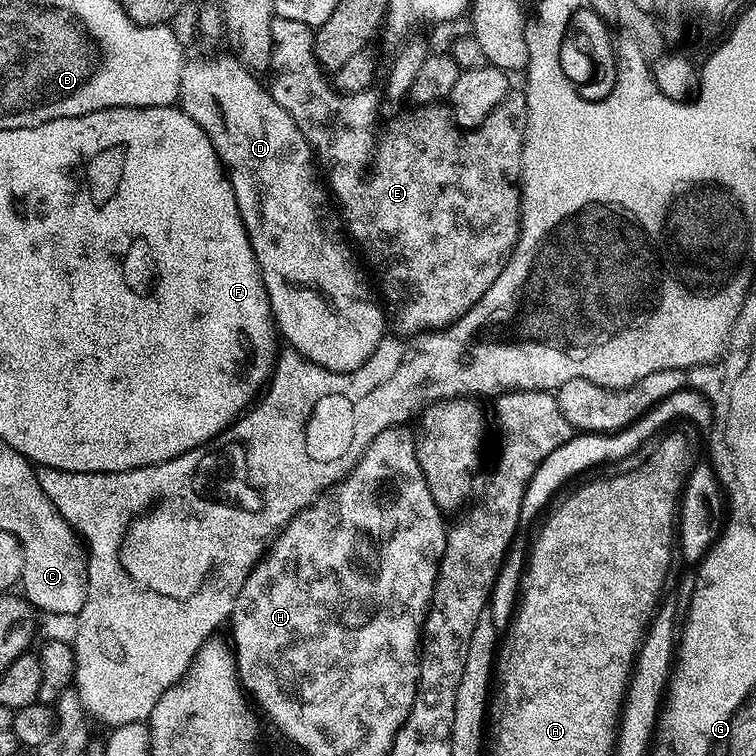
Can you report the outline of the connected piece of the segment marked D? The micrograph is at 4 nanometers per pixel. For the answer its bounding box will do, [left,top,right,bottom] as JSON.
[180,58,386,372]

